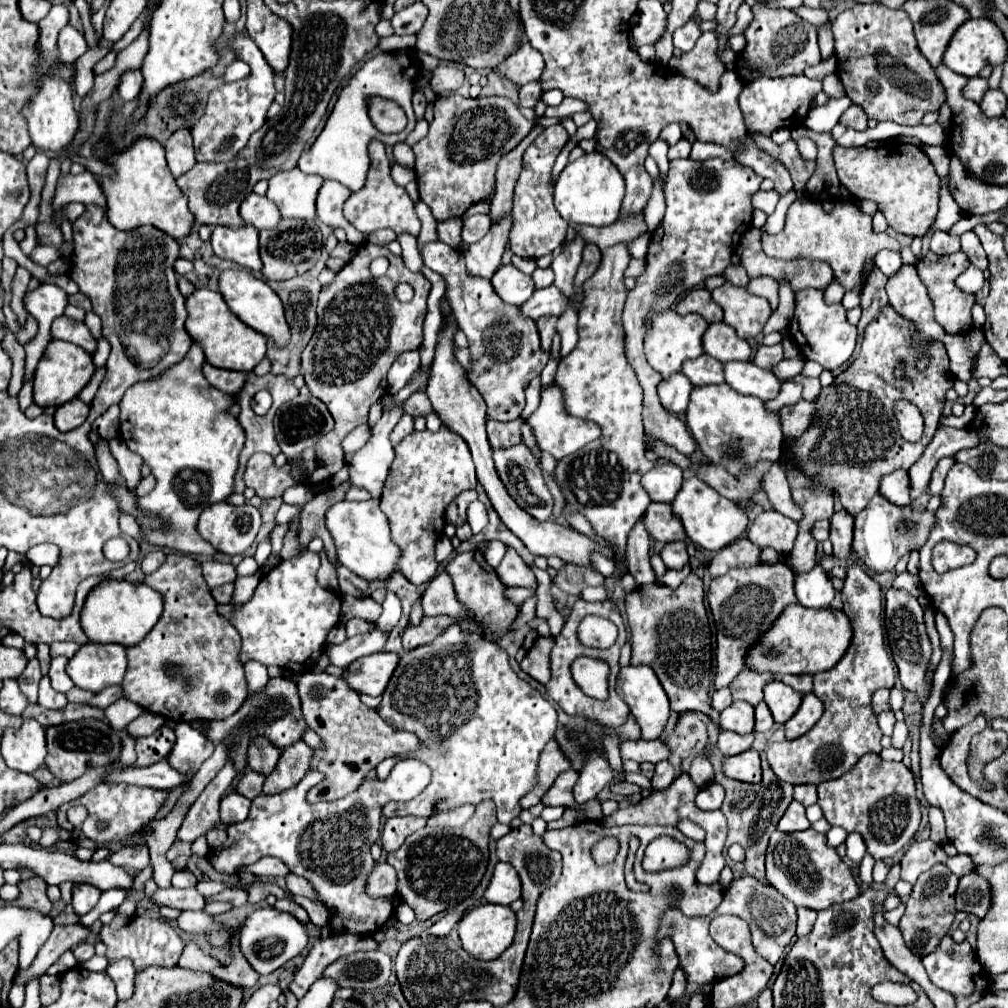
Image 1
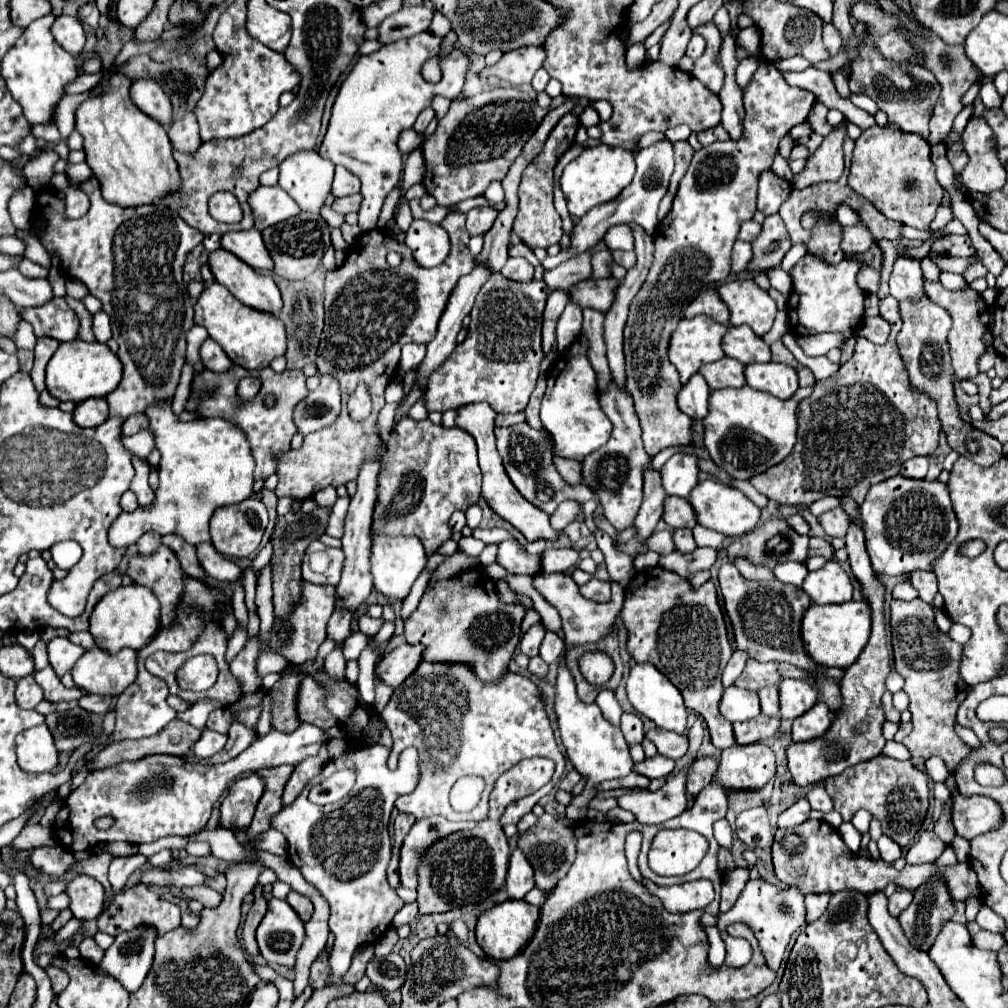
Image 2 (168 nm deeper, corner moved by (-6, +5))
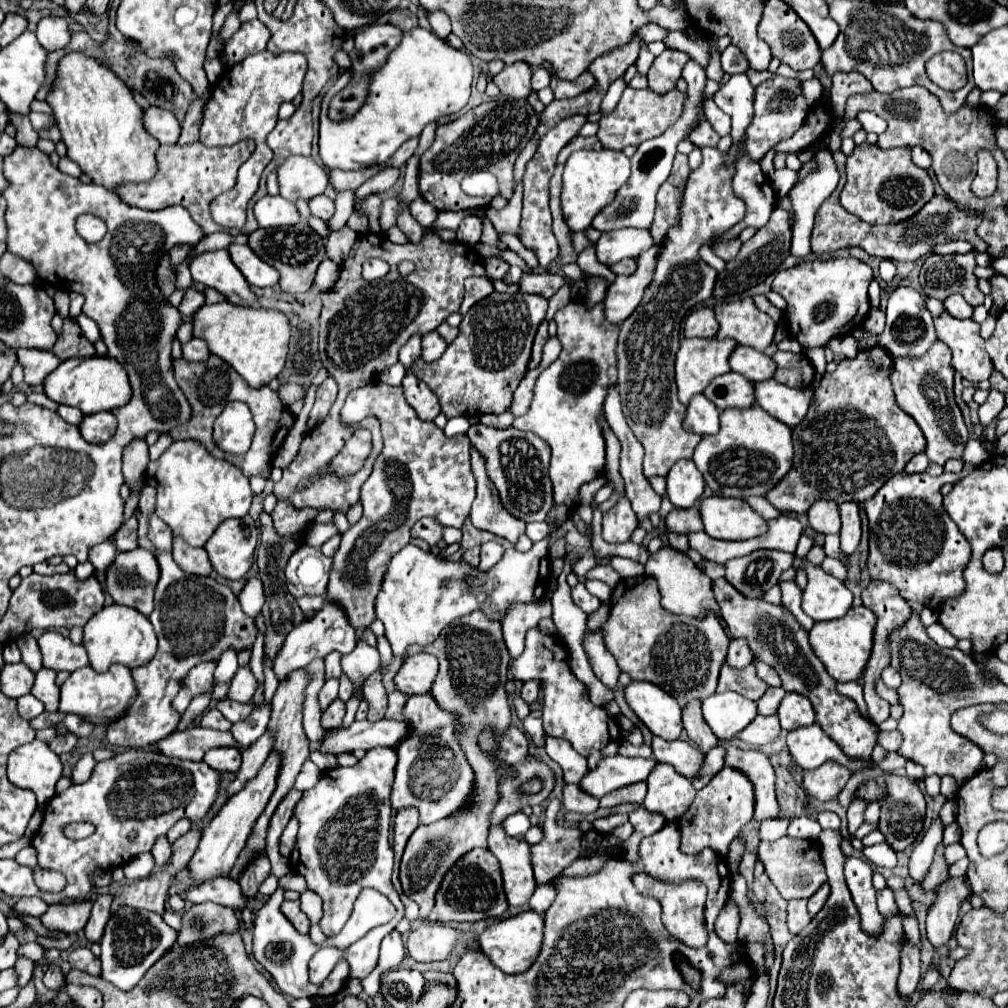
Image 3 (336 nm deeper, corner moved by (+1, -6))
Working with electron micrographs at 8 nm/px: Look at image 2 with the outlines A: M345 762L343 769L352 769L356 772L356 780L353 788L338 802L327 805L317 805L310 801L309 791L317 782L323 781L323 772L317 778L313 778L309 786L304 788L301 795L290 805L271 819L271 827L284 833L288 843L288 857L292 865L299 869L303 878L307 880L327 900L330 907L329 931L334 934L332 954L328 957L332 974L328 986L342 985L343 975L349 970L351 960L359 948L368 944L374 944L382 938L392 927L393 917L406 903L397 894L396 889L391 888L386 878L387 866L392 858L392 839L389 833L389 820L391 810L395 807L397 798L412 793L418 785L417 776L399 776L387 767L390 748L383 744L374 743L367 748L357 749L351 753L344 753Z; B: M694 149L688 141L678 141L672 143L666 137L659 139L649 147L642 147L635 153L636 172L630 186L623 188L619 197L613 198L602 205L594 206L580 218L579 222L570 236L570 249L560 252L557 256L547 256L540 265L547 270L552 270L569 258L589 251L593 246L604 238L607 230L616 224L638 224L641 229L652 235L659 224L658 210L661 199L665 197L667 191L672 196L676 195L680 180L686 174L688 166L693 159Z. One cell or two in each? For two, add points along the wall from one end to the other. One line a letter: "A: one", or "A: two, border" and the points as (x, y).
A: one
B: two, border (674, 143), (674, 165), (667, 184), (668, 190)

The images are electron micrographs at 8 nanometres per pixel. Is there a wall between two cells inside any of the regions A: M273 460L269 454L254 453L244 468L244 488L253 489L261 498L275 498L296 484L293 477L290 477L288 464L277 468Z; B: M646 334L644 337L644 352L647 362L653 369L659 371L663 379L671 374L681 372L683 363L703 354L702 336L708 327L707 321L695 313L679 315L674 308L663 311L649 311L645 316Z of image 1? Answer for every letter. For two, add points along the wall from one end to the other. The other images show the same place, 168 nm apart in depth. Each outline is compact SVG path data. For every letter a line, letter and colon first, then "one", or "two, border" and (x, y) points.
A: one
B: one

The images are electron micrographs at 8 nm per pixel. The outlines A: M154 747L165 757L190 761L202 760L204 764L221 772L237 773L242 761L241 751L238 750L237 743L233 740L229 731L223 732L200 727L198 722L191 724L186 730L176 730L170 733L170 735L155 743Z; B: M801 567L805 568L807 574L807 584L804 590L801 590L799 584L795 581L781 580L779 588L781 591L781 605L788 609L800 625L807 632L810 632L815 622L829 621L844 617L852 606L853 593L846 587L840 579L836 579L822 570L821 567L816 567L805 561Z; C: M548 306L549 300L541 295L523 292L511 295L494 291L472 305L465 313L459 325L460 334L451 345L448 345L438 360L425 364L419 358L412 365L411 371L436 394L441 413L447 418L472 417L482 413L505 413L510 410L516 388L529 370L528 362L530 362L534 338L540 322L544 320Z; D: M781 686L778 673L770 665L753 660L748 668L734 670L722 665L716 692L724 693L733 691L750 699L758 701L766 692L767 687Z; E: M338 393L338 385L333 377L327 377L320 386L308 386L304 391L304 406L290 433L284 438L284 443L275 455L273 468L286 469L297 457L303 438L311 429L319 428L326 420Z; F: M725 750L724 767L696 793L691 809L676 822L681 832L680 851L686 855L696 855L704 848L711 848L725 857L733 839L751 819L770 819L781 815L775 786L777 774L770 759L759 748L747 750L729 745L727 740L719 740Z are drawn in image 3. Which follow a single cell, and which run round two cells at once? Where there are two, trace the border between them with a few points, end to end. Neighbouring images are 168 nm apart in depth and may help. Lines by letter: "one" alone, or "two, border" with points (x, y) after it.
A: two, border (236, 747), (229, 745), (215, 746), (210, 748), (201, 759)
B: two, border (802, 590), (800, 606), (814, 622)
C: one
D: two, border (753, 664), (756, 674), (768, 686)
E: two, border (317, 387), (314, 392), (315, 399), (305, 423), (308, 430)
F: two, border (724, 764), (739, 769), (753, 784), (754, 816)

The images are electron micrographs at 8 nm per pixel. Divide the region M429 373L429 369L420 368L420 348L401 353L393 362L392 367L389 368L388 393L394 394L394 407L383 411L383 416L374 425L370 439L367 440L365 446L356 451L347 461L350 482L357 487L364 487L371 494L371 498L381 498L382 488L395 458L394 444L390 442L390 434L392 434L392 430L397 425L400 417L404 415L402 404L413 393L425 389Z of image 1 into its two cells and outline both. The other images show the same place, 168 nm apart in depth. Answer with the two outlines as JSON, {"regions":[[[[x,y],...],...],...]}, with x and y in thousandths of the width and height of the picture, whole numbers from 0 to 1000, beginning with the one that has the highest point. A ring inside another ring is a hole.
{"regions":[[[[417,345],[410,346],[409,348],[402,348],[395,352],[389,364],[386,365],[385,390],[394,391],[395,388],[398,388],[398,385],[402,384],[402,381],[406,380],[411,370],[417,366]]],[[[426,366],[413,368],[406,380],[403,380],[402,384],[398,385],[398,388],[395,388],[394,391],[391,391],[391,404],[380,408],[380,413],[371,422],[371,426],[368,427],[367,436],[364,437],[362,442],[353,447],[347,456],[344,457],[347,478],[354,483],[361,483],[368,490],[368,494],[378,494],[379,484],[392,454],[391,440],[387,438],[387,431],[389,431],[389,427],[394,422],[397,414],[401,412],[399,401],[410,390],[422,386],[426,370]]]]}

